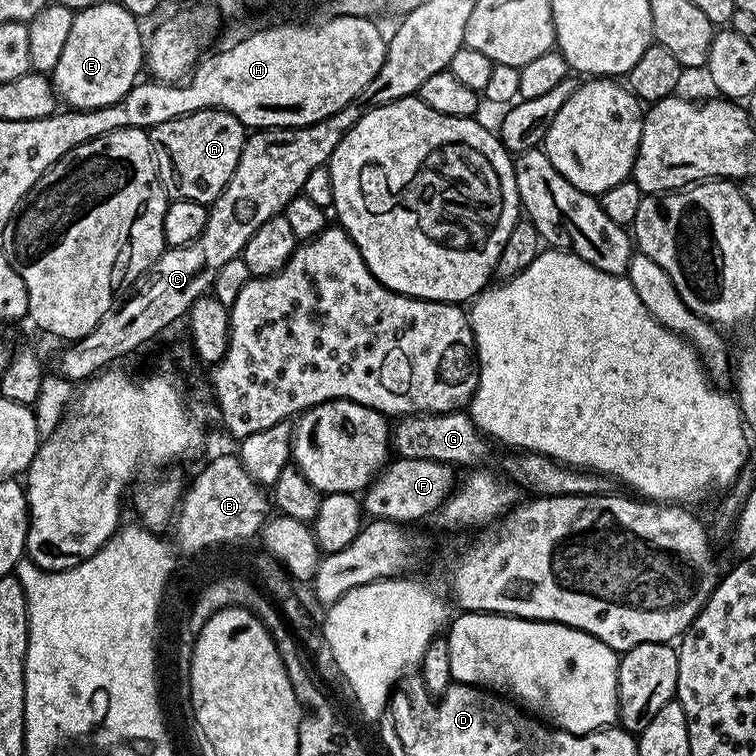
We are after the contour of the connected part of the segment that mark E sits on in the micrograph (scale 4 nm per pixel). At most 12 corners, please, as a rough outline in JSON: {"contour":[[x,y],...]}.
{"contour":[[118,2],[79,9],[52,87],[72,110],[123,101],[146,64]]}

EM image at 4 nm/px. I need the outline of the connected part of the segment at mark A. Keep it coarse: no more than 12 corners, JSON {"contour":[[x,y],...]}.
{"contour":[[222,108],[151,129],[169,197],[211,205],[246,129]]}

